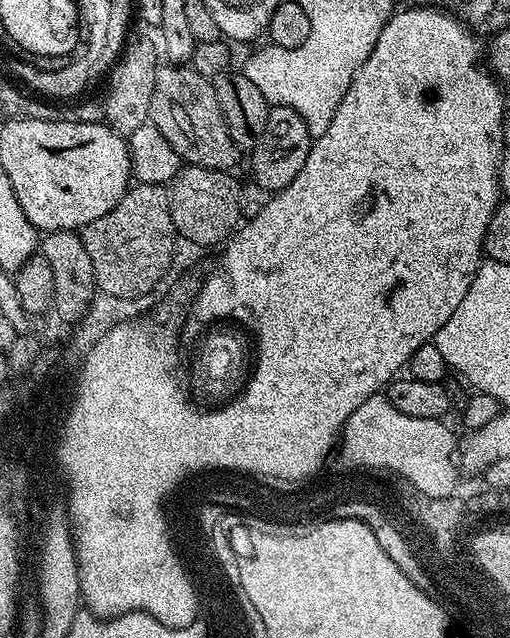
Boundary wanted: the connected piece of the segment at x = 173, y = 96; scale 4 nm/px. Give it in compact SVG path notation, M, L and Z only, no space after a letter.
M167 63L157 71L149 121L161 135L165 135L165 139L169 139L180 162L231 171L241 157L241 150L235 146L225 127L210 80L197 75L197 71L186 64Z

